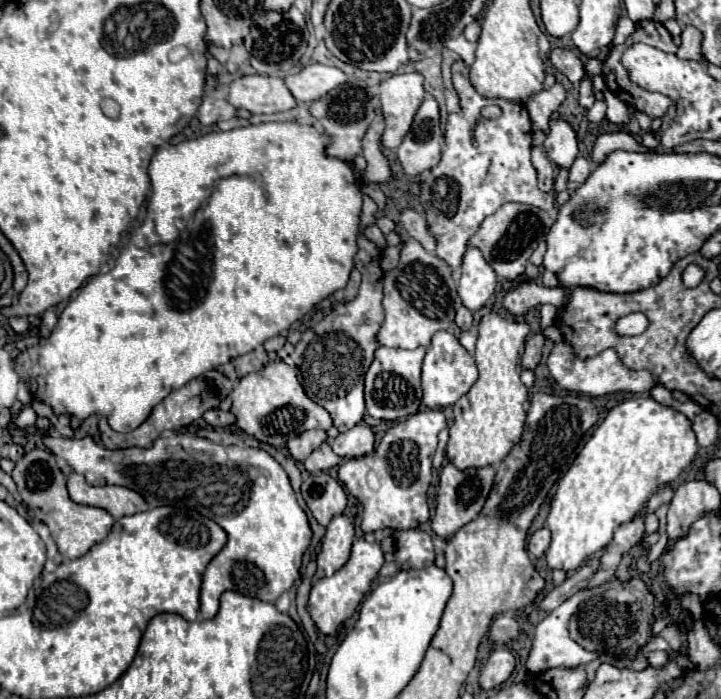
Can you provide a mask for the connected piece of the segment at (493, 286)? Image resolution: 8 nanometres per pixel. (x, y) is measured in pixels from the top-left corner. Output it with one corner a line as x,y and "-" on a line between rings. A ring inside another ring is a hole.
468,247
462,261
462,277
458,281
458,293
462,303
470,311
482,309
498,289
498,275
486,263
478,247

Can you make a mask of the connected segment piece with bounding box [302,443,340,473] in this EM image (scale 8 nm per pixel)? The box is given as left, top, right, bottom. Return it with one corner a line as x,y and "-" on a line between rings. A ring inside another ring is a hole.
322,443
322,447
318,447
316,451
312,451
302,465
306,467
308,473
318,473
318,471
326,471
326,469
338,465
338,461
340,461
340,457
334,455
334,451
330,449
330,445

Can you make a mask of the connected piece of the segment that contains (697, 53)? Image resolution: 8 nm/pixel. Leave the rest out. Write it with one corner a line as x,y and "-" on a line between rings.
684,27
682,31
682,45
678,47
678,57
680,59
692,59
692,61
700,61
702,59
702,33
696,27

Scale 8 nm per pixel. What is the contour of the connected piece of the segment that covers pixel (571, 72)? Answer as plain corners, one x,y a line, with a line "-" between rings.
552,49
550,51
550,61
552,65
562,71
570,83
578,83
580,79
586,77
586,71
584,71
584,61
570,49

